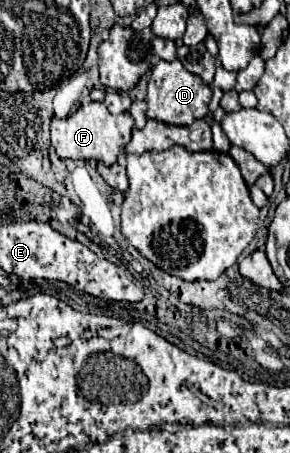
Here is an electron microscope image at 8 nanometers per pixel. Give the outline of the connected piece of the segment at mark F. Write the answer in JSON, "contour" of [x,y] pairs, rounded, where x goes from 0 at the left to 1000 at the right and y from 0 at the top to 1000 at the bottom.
{"contour":[[[307,225],[279,230],[252,252],[231,260],[183,260],[176,265],[176,318],[203,349],[245,353],[341,353],[362,366],[403,358],[424,322],[452,309],[459,260],[445,247],[383,252],[355,225]]]}

